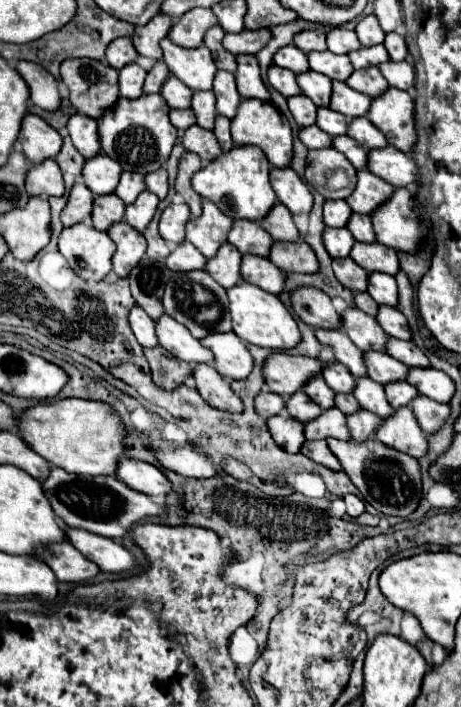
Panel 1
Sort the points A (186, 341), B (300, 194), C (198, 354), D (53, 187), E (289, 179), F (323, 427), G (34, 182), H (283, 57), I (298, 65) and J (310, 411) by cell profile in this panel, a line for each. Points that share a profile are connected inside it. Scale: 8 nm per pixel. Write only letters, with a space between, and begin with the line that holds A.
A C
B E
D G
F
H I
J

